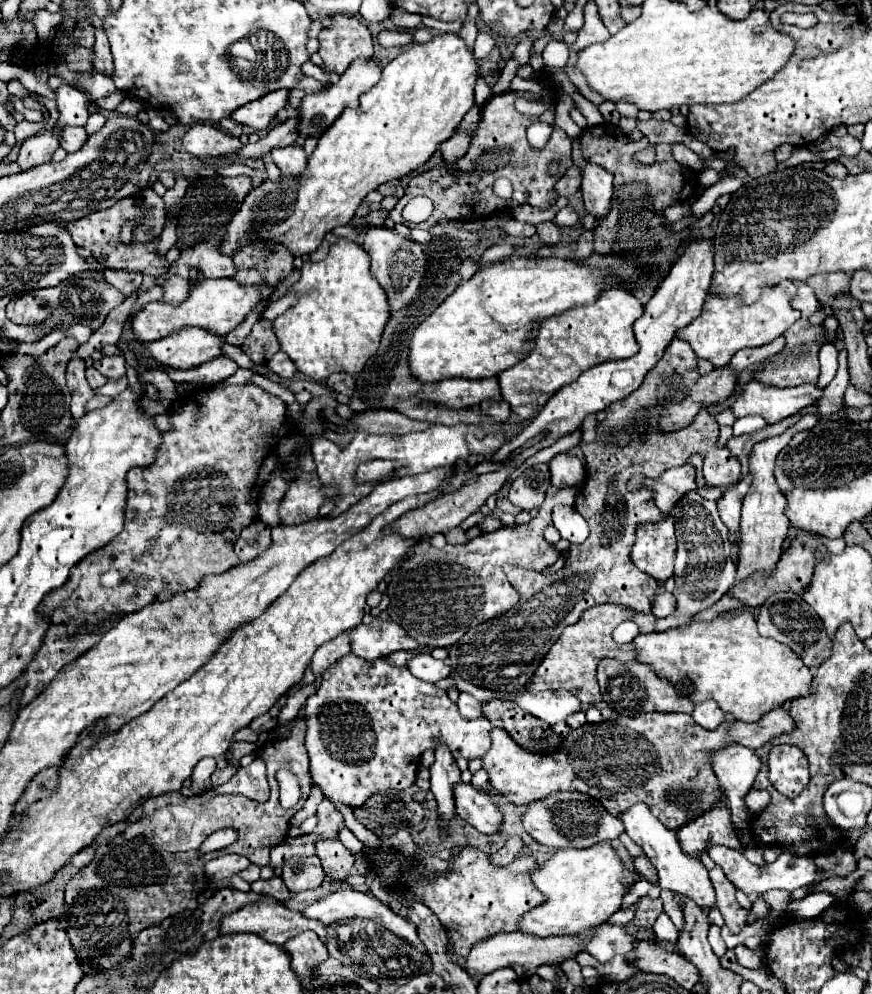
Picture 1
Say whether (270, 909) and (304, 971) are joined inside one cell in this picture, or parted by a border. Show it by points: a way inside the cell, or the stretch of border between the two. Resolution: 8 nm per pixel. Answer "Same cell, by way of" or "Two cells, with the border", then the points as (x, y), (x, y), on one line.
Two cells, with the border (283, 946), (289, 939), (305, 931), (316, 933), (317, 937), (326, 944)

